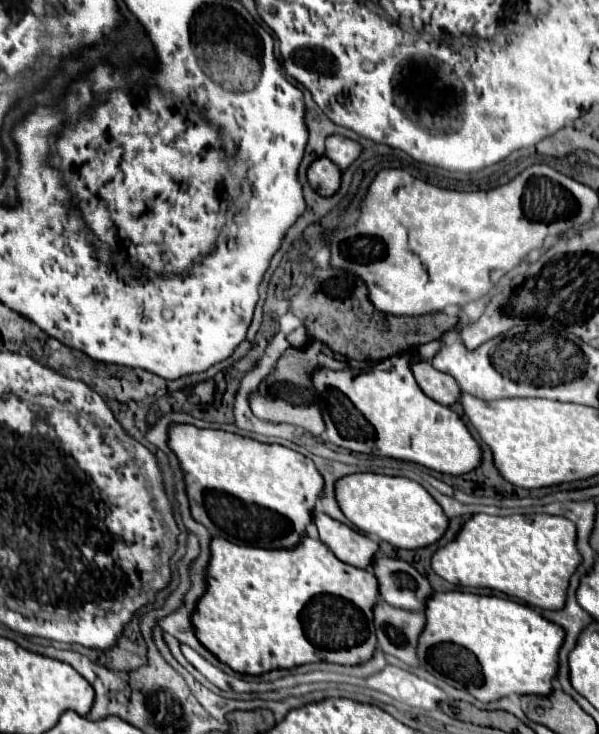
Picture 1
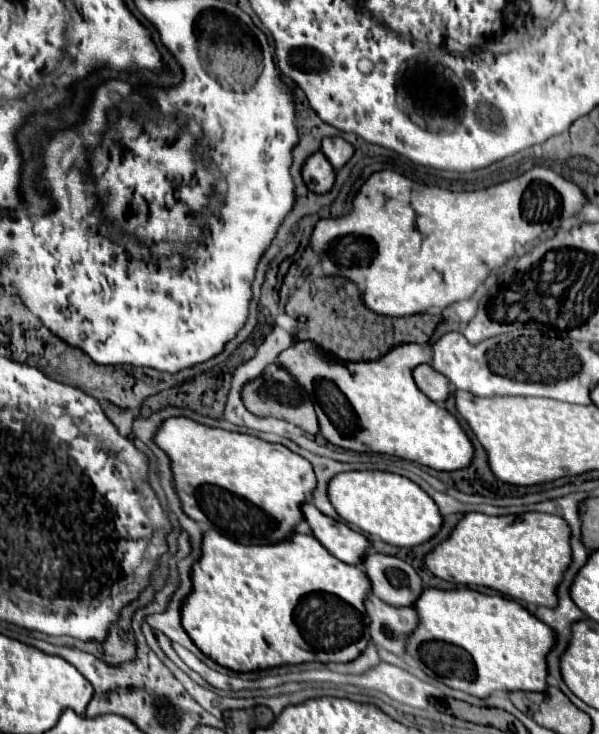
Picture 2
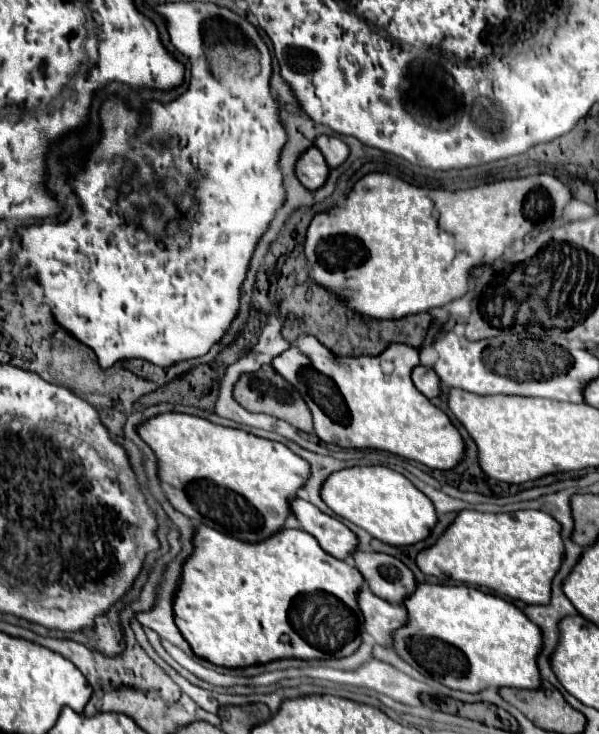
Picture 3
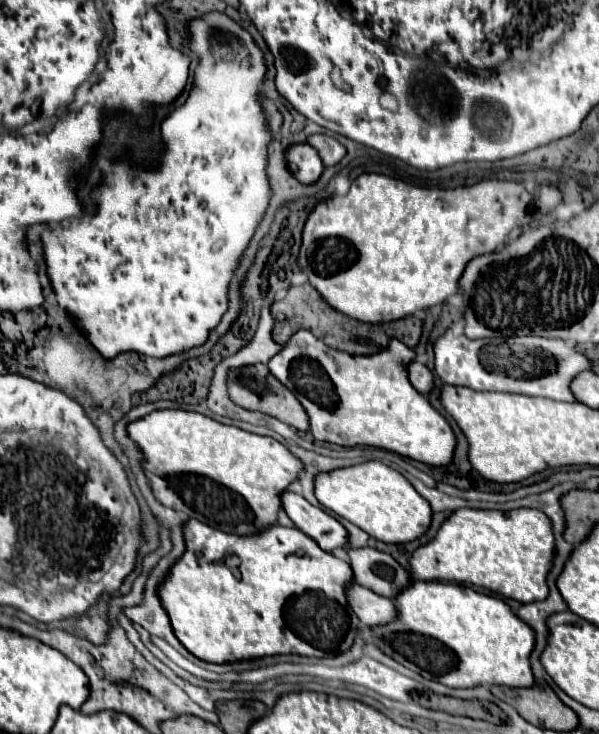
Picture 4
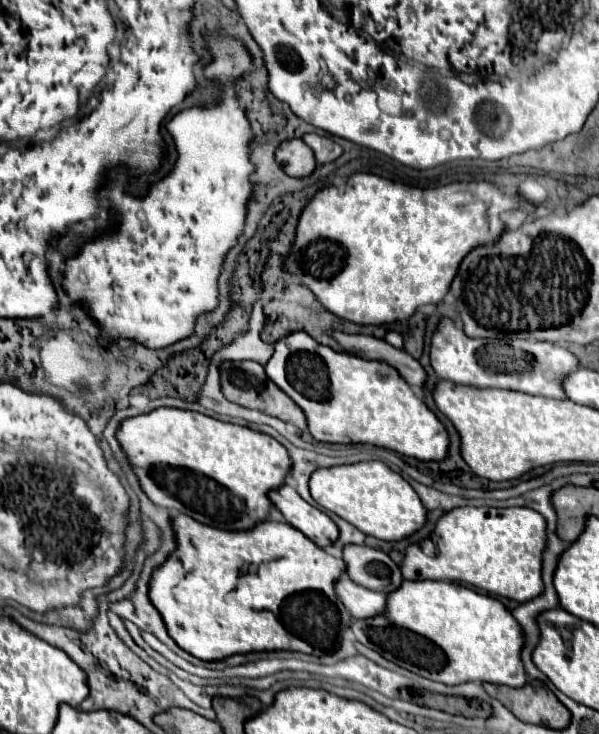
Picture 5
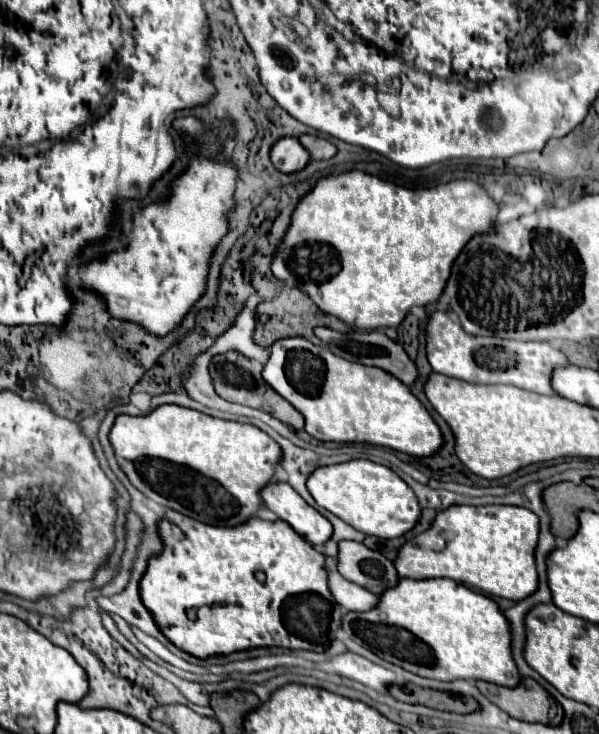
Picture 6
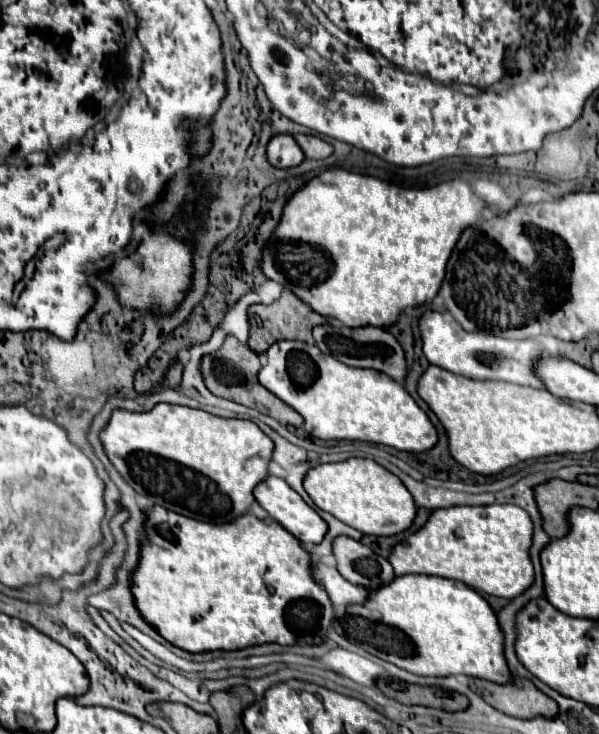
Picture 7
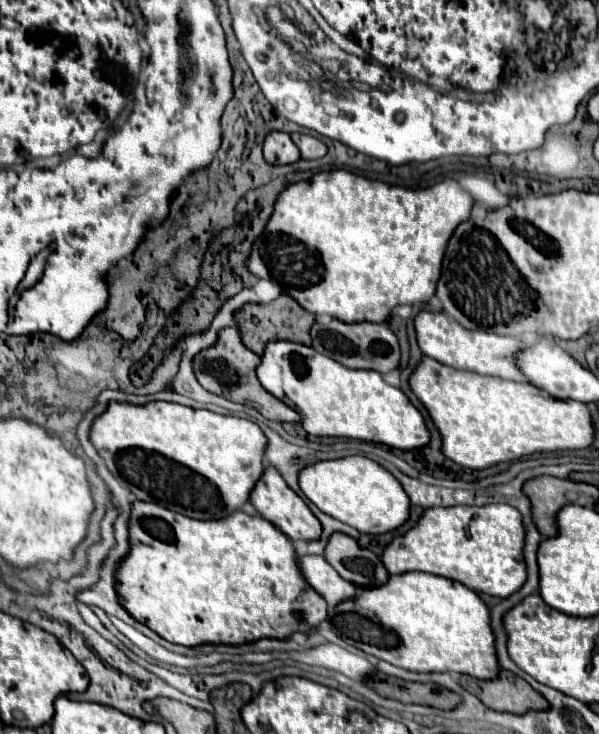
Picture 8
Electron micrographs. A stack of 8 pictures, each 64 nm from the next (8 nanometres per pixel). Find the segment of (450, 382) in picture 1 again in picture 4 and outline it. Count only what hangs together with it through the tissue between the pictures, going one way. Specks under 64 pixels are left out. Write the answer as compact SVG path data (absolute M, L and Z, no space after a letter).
M412 360L412 362L406 366L406 370L408 370L408 380L410 380L410 384L412 384L418 392L422 392L422 394L430 392L430 388L432 388L432 372L430 372L422 362Z

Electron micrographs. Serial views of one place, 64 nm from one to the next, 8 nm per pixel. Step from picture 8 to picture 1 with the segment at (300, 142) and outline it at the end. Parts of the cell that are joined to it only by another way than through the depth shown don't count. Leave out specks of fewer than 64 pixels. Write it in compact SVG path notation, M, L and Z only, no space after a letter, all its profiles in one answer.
M330 136L326 138L326 156L342 170L346 170L358 156L360 156L360 144L354 140L348 140L344 136Z

